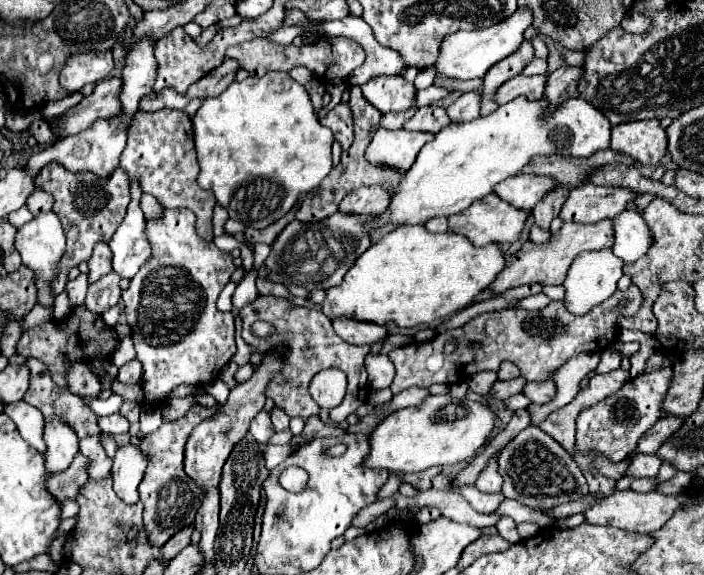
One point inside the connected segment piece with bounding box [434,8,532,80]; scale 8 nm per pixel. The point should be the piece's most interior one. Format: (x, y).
(463, 55)

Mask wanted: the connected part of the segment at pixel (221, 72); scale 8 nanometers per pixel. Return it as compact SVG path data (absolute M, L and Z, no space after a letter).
M226 58L218 68L214 68L210 74L206 74L202 80L198 80L198 84L192 84L188 90L186 90L186 98L200 98L200 100L206 100L206 98L214 98L218 96L222 90L226 90L230 86L230 82L234 82L234 74L240 66Z

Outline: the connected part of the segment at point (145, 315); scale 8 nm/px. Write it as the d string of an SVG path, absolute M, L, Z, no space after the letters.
M186 208L166 209L158 220L146 220L146 236L152 246L152 256L130 280L130 288L122 292L126 306L126 318L132 328L132 340L136 346L136 360L142 364L142 392L148 406L160 406L180 384L208 384L220 368L230 362L236 352L234 344L234 318L216 308L220 290L230 282L230 274L236 270L232 254L222 252L216 244L202 240L196 232L196 216Z

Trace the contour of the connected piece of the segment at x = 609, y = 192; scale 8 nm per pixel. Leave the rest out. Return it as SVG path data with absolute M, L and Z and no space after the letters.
M580 184L574 188L560 210L562 222L596 224L606 218L614 218L626 210L626 202L634 200L634 194L626 188L604 188L594 184Z

